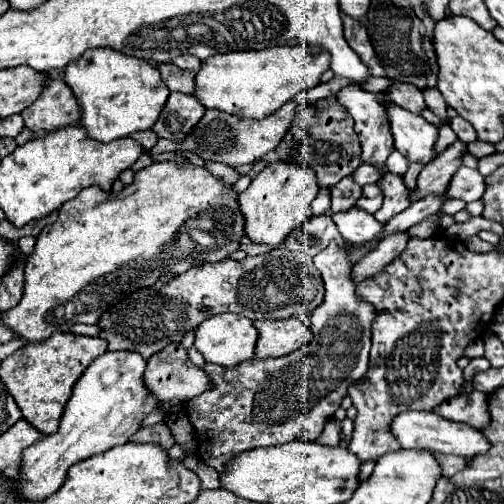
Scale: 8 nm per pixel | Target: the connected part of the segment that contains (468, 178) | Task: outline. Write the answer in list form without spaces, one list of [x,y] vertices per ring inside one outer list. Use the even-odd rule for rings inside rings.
[[[461,166],[453,174],[453,180],[449,182],[449,188],[447,188],[449,198],[459,198],[465,202],[479,200],[483,196],[483,192],[485,192],[483,176],[477,170],[471,170],[467,166]]]

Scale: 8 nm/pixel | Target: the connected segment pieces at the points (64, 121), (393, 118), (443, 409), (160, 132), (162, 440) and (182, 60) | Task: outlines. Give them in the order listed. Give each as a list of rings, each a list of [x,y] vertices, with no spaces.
[[[47,78],[41,96],[21,112],[33,132],[51,132],[79,122],[79,106],[71,88],[59,78]]]
[[[379,92],[377,98],[385,106],[395,148],[411,162],[427,164],[429,160],[433,160],[435,158],[433,144],[437,140],[437,128],[429,124],[423,116],[411,114],[405,108],[397,108],[391,100],[387,100],[385,92]]]
[[[461,392],[453,396],[453,400],[445,400],[445,404],[439,404],[433,408],[435,414],[443,416],[445,420],[463,422],[473,428],[483,428],[489,422],[487,414],[487,396],[485,392]]]
[[[171,92],[159,120],[153,124],[151,130],[159,138],[169,138],[169,140],[179,142],[201,120],[203,112],[205,112],[205,108],[197,102],[195,96]]]
[[[159,422],[155,426],[147,426],[147,428],[139,428],[129,440],[139,442],[139,444],[149,444],[151,442],[151,444],[161,446],[163,450],[169,450],[175,444],[175,440],[171,438],[171,430],[165,422]]]
[[[177,56],[177,60],[173,60],[173,64],[177,68],[183,68],[183,70],[193,70],[197,72],[201,68],[201,60],[197,60],[195,56]]]

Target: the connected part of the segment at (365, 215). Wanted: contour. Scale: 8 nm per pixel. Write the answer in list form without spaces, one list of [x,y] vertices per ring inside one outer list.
[[[357,206],[355,208],[349,208],[345,212],[335,212],[335,214],[331,214],[331,218],[333,218],[339,234],[349,244],[357,244],[357,242],[371,240],[383,228],[383,224],[377,222],[373,214],[357,208]]]

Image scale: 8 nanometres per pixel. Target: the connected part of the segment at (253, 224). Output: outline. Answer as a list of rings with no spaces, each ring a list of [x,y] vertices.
[[[279,160],[267,164],[265,170],[259,172],[257,178],[251,180],[249,188],[237,198],[245,218],[245,234],[253,244],[281,248],[285,244],[285,236],[289,236],[289,232],[311,218],[311,204],[317,192],[319,186],[309,168],[303,168],[299,164],[285,164]]]

